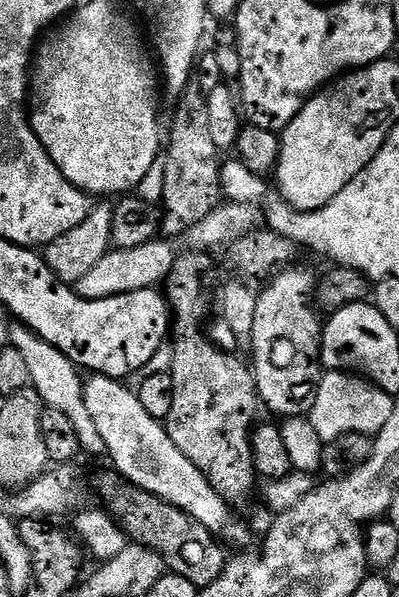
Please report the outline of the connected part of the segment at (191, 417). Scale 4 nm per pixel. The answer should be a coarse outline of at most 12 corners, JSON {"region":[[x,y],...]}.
{"region":[[209,255],[166,279],[170,440],[241,508],[258,483],[256,375],[206,333]]}

